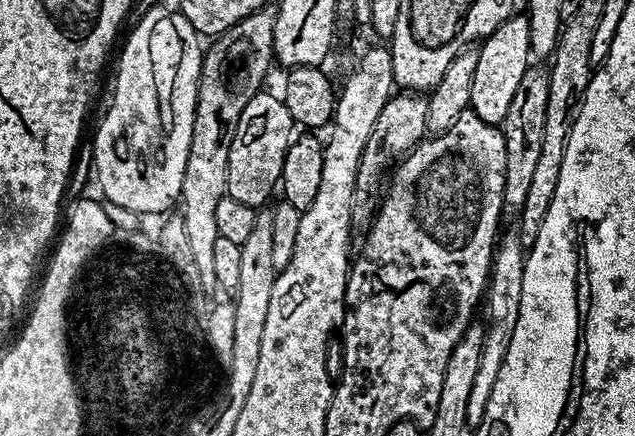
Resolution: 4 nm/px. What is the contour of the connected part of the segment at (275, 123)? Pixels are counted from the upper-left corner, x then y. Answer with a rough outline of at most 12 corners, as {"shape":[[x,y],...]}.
{"shape":[[256,93],[229,150],[227,197],[257,208],[294,137],[283,97]]}

